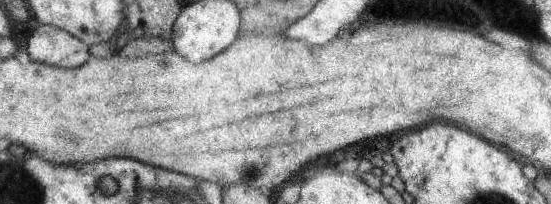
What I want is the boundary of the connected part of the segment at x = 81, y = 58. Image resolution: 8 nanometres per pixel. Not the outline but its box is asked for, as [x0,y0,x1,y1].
[26,25,90,66]

